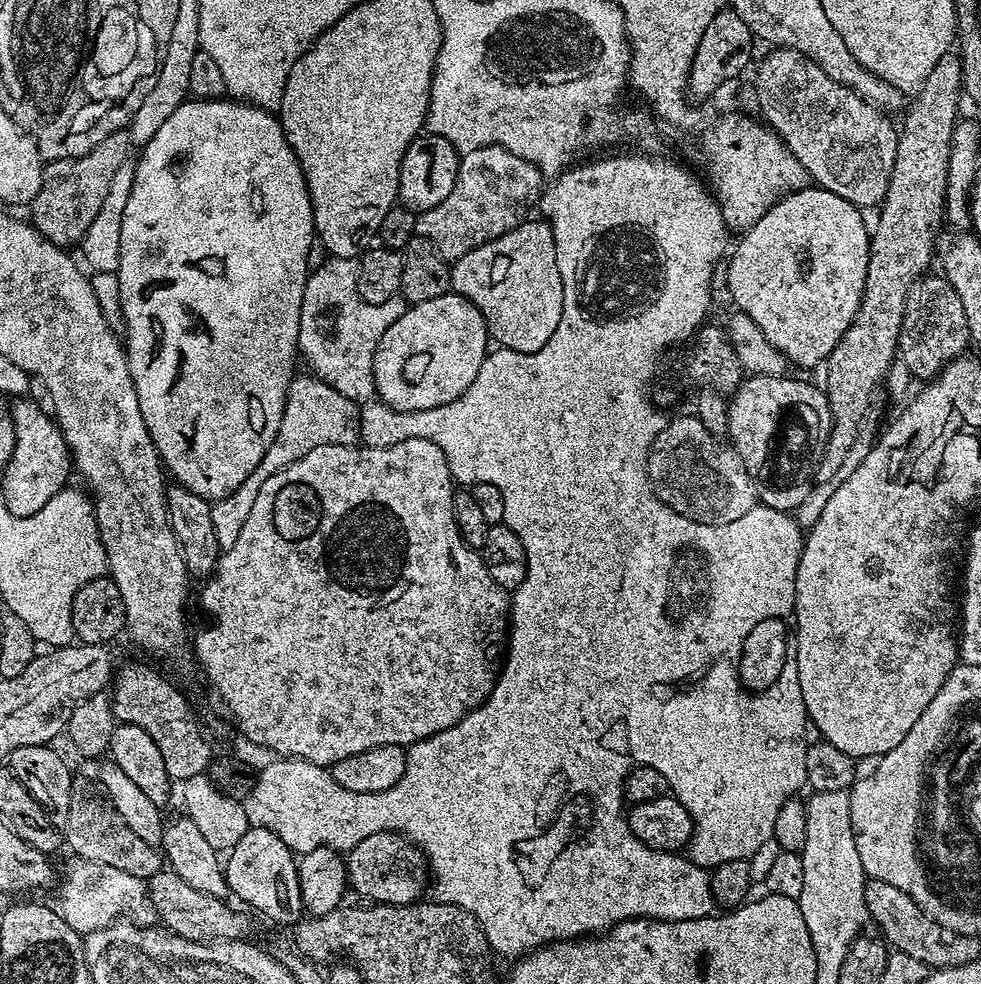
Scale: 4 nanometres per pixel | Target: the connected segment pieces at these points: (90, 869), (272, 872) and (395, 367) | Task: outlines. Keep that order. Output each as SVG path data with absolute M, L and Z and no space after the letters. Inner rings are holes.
M76 858L73 861L64 876L64 881L60 884L60 893L54 901L56 911L71 928L83 929L83 924L90 923L95 916L97 925L110 924L123 913L120 911L127 904L136 904L139 900L145 899L145 881L138 879L137 876L126 874L126 870L118 870L114 866L106 866L102 862L83 858Z
M249 827L241 842L229 851L224 869L229 891L234 896L268 914L276 922L288 924L297 918L297 911L303 907L298 860L292 849L273 831L265 827Z
M451 290L445 296L430 298L430 302L405 307L378 342L372 366L375 395L396 412L437 408L468 389L489 348L482 314Z

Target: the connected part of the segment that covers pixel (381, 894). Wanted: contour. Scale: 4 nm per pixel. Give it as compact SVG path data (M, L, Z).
M385 830L370 834L347 849L348 882L353 893L361 892L378 904L415 904L423 897L425 857L415 843L403 838L395 831Z

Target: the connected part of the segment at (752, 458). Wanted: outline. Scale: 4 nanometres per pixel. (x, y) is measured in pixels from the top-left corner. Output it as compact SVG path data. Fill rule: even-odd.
M749 375L727 401L727 439L732 439L736 456L752 479L761 505L791 513L814 487L816 465L832 429L832 415L823 387L791 380L791 375Z

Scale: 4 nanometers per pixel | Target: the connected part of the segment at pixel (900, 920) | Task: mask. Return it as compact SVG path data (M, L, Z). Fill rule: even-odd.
M869 879L864 885L864 901L873 925L876 924L883 932L883 939L899 952L932 966L947 963L946 951L938 948L944 930L936 921L925 914L923 907L918 905L908 894L890 882Z

